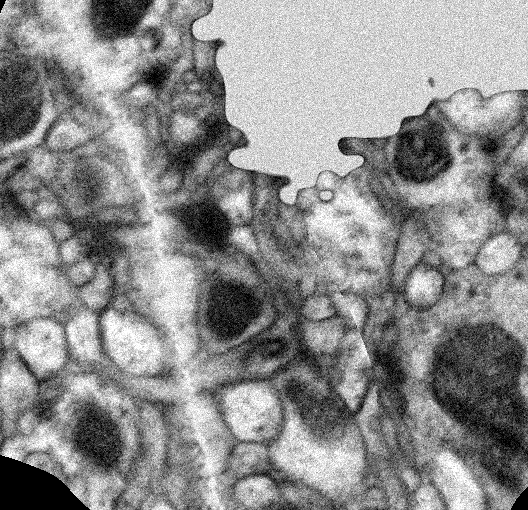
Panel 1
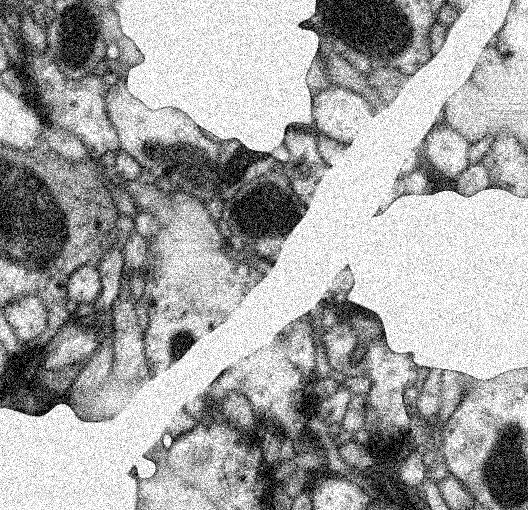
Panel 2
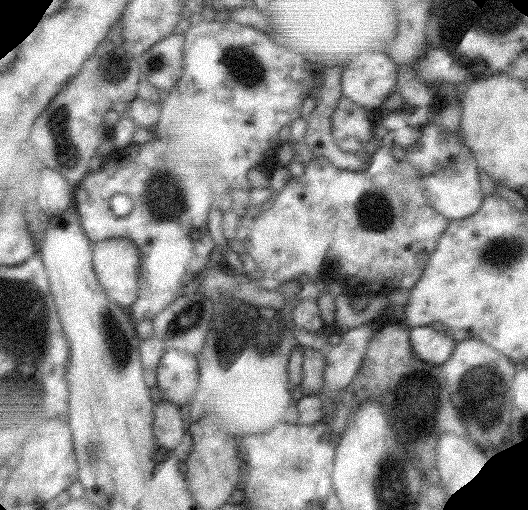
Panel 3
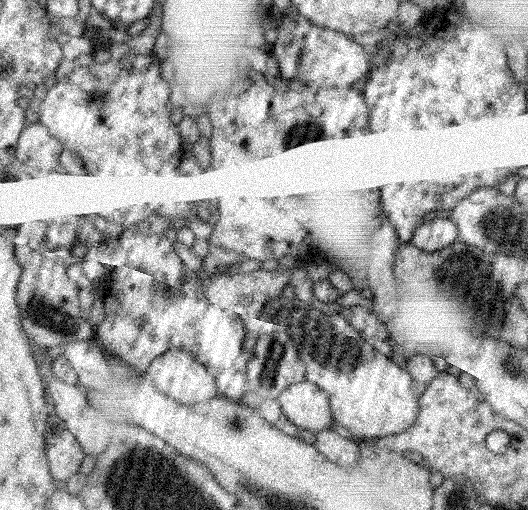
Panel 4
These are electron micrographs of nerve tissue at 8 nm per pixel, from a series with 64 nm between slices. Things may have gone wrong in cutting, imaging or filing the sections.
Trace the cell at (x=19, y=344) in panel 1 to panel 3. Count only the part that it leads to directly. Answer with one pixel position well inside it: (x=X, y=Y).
(x=14, y=247)

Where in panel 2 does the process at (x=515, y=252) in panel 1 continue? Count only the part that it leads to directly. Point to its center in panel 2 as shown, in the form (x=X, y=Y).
(x=28, y=317)

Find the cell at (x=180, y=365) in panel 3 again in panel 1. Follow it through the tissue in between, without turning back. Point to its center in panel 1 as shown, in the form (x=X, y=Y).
(x=254, y=410)

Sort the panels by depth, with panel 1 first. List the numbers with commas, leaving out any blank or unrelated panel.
1, 2, 4, 3

